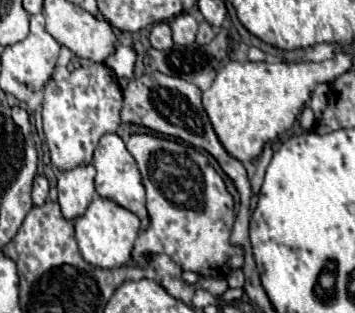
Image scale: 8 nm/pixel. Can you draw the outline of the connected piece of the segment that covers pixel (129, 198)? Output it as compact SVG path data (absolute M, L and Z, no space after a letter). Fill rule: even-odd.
M105 134L97 148L95 148L95 168L97 168L97 176L95 176L95 190L105 196L115 200L117 204L125 209L137 214L139 218L147 216L146 194L142 184L142 177L139 174L139 168L135 166L135 160L131 158L131 154L127 152L123 140L117 134Z

